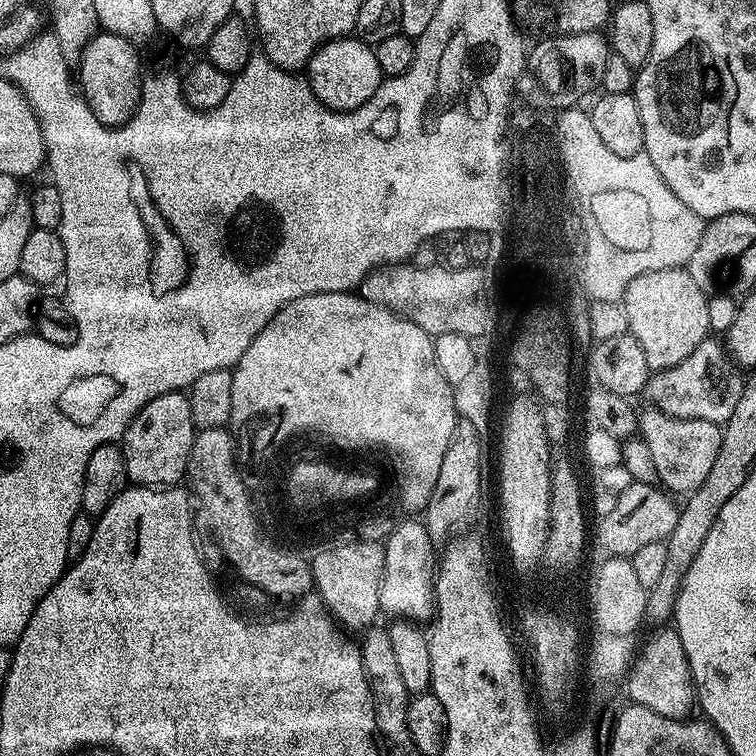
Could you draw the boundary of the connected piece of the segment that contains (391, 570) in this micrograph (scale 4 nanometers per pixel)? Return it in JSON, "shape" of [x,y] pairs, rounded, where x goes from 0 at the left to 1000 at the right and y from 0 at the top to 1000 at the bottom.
{"shape":[[[540,685],[530,693],[525,692],[507,716],[508,722],[508,758],[503,766],[503,803],[509,811],[519,811],[522,816],[538,819],[546,823],[561,823],[567,819],[569,800],[574,794],[574,758],[579,751],[579,735],[571,731],[574,716],[566,710],[565,692],[553,689],[550,685]]]}

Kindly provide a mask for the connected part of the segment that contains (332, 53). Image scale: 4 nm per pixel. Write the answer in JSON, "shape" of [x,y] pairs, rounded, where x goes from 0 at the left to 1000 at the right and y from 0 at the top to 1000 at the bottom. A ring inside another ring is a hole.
{"shape":[[[451,50],[434,54],[409,77],[405,104],[417,127],[440,148],[467,148],[496,128],[505,97],[493,60],[475,50]]]}

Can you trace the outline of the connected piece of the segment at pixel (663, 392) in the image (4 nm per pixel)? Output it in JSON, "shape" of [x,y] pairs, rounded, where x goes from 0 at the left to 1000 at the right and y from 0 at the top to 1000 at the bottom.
{"shape":[[[938,447],[921,459],[918,468],[901,481],[881,491],[858,496],[854,524],[861,533],[888,550],[910,556],[933,556],[940,561],[956,562],[971,548],[976,526],[981,526],[985,493],[976,485],[964,462],[947,447]]]}

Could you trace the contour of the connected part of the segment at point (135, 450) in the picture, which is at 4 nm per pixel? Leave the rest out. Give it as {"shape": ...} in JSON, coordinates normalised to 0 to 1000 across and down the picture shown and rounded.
{"shape":[[[242,517],[221,519],[188,537],[161,578],[171,636],[192,646],[237,642],[245,634],[247,611],[261,573],[262,567],[253,550],[253,532]]]}

